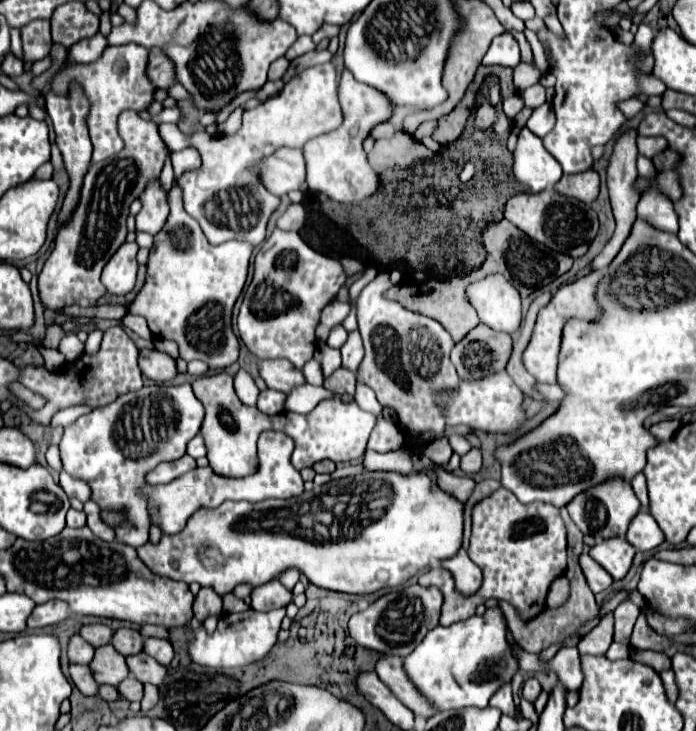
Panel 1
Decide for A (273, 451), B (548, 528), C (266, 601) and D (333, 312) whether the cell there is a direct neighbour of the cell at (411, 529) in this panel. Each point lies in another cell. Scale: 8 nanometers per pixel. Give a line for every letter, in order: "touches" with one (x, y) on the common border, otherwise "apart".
A: touches (231, 500)
B: touches (422, 571)
C: touches (265, 582)
D: apart

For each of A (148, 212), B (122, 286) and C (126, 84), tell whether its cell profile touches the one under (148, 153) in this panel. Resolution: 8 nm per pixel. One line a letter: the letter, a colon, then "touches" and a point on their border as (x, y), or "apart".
A: touches (147, 186)
B: touches (103, 269)
C: touches (119, 136)

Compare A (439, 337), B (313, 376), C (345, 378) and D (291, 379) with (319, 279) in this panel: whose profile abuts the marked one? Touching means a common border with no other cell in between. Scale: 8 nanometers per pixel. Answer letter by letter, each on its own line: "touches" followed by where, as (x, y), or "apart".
A: apart
B: touches (305, 363)
C: apart
D: touches (283, 358)

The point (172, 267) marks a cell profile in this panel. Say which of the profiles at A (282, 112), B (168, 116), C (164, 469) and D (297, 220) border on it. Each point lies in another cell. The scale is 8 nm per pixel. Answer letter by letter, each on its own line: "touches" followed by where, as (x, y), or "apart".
A: touches (201, 227)
B: apart
C: apart
D: apart

